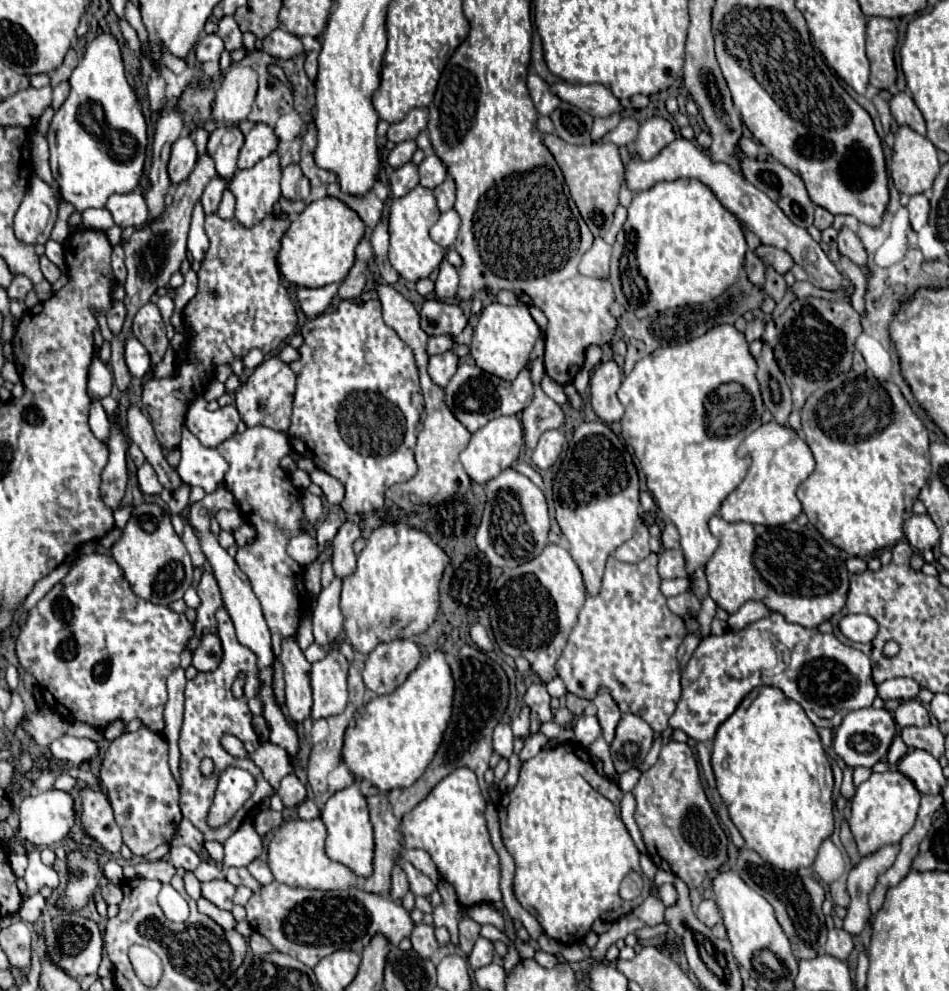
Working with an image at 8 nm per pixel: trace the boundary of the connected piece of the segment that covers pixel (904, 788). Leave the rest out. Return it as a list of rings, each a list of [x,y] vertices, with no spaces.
[[[889,770],[885,774],[871,774],[871,778],[857,788],[851,808],[853,814],[849,824],[855,844],[861,856],[869,856],[881,850],[883,846],[899,844],[901,838],[913,828],[919,808],[919,792],[913,782],[897,770]]]

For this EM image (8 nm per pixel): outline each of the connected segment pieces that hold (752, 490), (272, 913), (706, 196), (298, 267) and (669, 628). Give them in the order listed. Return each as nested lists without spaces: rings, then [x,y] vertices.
[[[771,420],[741,442],[739,456],[749,456],[751,466],[743,482],[725,498],[719,510],[721,518],[725,522],[749,522],[763,526],[777,526],[795,520],[801,514],[801,502],[797,500],[795,490],[815,468],[809,446],[791,428],[779,426]]]
[[[271,882],[261,886],[261,892],[253,892],[245,910],[251,928],[259,930],[277,952],[289,954],[311,968],[321,958],[337,950],[361,952],[377,934],[383,934],[389,946],[397,946],[403,938],[409,938],[415,926],[401,904],[381,894],[365,892],[357,886],[347,890],[321,892],[289,888],[281,882]]]
[[[681,178],[675,182],[659,182],[651,190],[637,192],[627,210],[629,216],[623,230],[625,234],[635,232],[637,236],[637,272],[643,272],[639,276],[647,286],[647,298],[637,296],[637,304],[629,308],[637,318],[645,318],[645,308],[661,312],[709,302],[737,280],[747,252],[743,228],[699,180]]]
[[[337,198],[315,200],[289,224],[277,256],[283,278],[295,286],[321,288],[341,282],[355,262],[355,246],[363,238],[361,218]]]
[[[649,554],[639,564],[623,564],[611,556],[607,560],[601,592],[595,598],[587,596],[585,606],[579,612],[579,622],[573,628],[561,658],[557,660],[557,674],[569,692],[591,700],[595,692],[605,686],[611,690],[611,696],[619,704],[621,712],[631,712],[643,718],[655,732],[663,732],[667,728],[667,720],[675,712],[681,698],[681,674],[675,654],[685,636],[683,618],[669,612],[665,596],[659,592],[659,582],[657,554]]]

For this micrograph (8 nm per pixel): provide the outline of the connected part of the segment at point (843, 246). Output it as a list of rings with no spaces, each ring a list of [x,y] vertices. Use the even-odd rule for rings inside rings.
[[[843,226],[843,228],[839,230],[839,234],[837,234],[837,246],[839,246],[839,252],[841,252],[843,256],[847,256],[849,260],[853,260],[853,262],[859,264],[859,266],[865,266],[867,252],[865,252],[859,236],[857,236],[853,230],[849,230],[847,226]]]

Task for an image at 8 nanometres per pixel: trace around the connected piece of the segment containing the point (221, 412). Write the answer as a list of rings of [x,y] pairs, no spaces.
[[[235,404],[221,406],[215,412],[199,410],[199,420],[187,420],[187,428],[201,440],[201,444],[215,448],[219,442],[231,438],[239,424]]]

